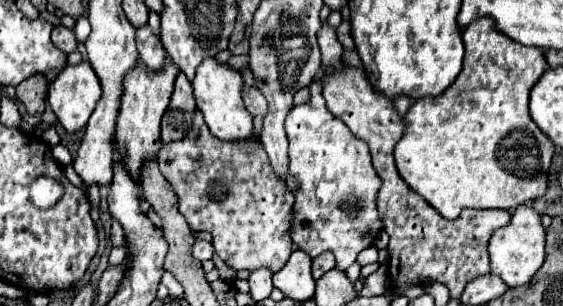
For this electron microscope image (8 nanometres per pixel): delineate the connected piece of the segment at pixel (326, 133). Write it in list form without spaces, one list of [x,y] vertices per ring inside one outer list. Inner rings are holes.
[[[322,77],[310,83],[308,103],[294,105],[286,117],[286,135],[290,141],[290,171],[286,183],[294,195],[296,213],[292,241],[310,257],[332,251],[336,269],[344,271],[382,231],[382,221],[376,211],[380,177],[372,167],[368,145],[326,109],[322,83]]]

